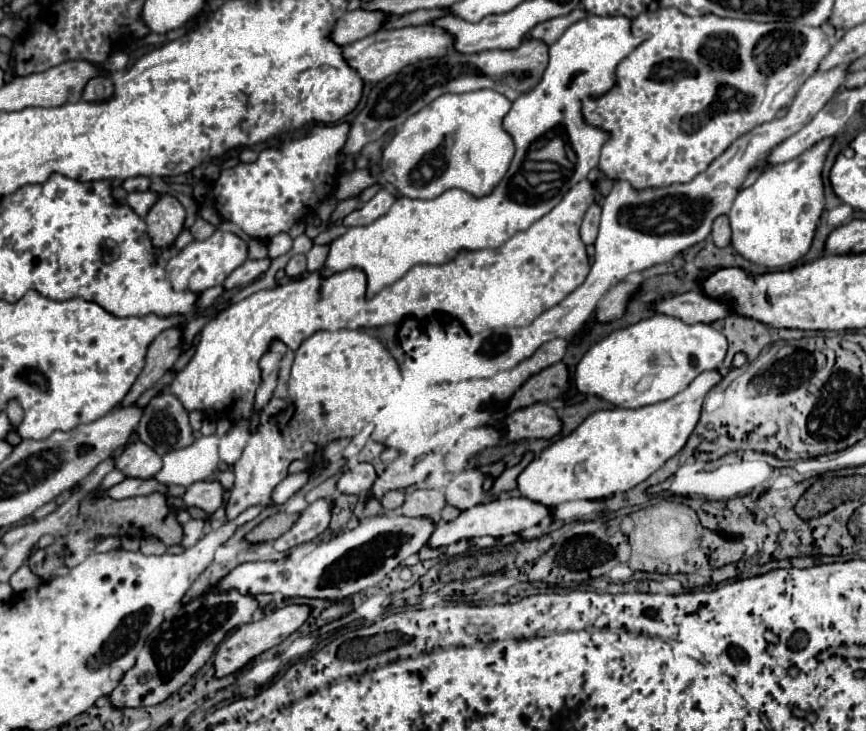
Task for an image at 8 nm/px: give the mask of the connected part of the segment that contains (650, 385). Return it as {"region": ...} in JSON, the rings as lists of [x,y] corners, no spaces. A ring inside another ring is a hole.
{"region":[[[653,315],[625,329],[617,329],[591,345],[577,363],[573,381],[579,393],[597,395],[615,407],[637,409],[675,397],[699,373],[719,369],[725,355],[727,339],[711,325],[687,325],[675,317]]]}

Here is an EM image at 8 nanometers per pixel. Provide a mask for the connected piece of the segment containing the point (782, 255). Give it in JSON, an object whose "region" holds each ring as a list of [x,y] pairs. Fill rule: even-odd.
{"region":[[[823,139],[817,145],[813,145],[811,149],[807,149],[803,155],[799,155],[797,159],[769,167],[767,171],[763,171],[757,177],[757,181],[751,187],[743,189],[737,195],[737,199],[729,211],[729,221],[731,221],[731,229],[733,229],[731,245],[735,251],[739,251],[745,259],[749,259],[751,263],[757,263],[761,267],[791,265],[809,251],[821,211],[823,211],[823,203],[825,203],[821,171],[823,171],[825,155],[827,155],[831,143],[833,143],[833,139]]]}

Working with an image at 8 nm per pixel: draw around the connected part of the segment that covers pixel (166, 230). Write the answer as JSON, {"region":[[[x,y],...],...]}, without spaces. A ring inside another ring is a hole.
{"region":[[[159,195],[157,203],[149,209],[145,223],[147,233],[155,247],[167,247],[181,233],[185,221],[185,207],[173,195]]]}

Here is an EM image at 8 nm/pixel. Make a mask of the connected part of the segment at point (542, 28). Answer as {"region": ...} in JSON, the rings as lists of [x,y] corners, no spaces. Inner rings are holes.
{"region":[[[575,9],[575,11],[571,11],[565,17],[555,17],[555,19],[549,19],[549,21],[539,23],[537,27],[533,27],[531,37],[537,39],[537,41],[543,41],[547,45],[553,45],[563,35],[563,31],[569,25],[573,25],[575,21],[579,21],[579,19],[583,19],[583,9]]]}

